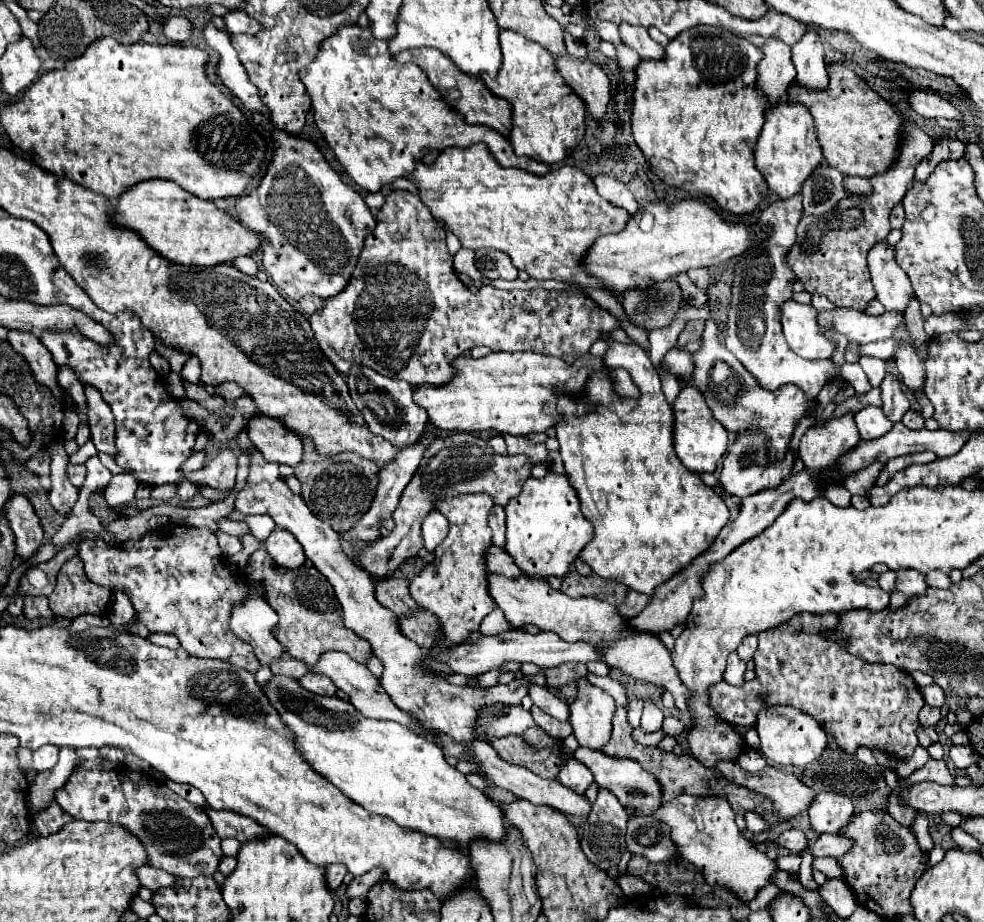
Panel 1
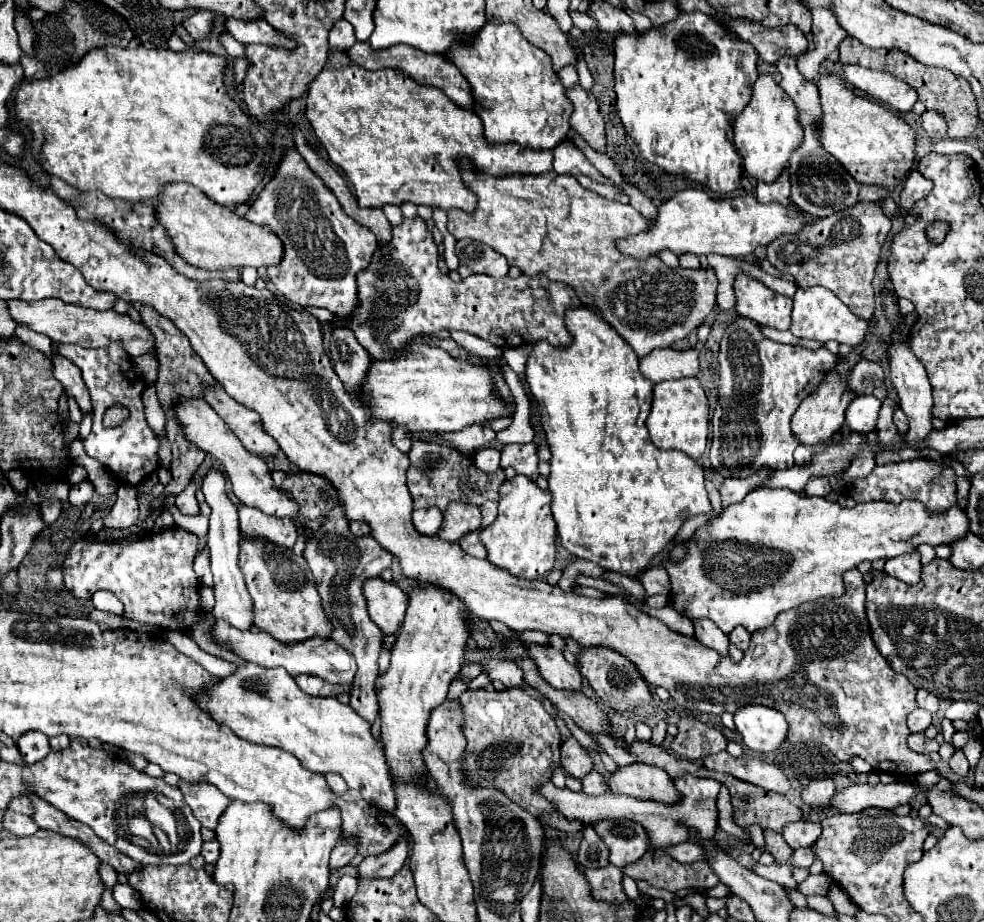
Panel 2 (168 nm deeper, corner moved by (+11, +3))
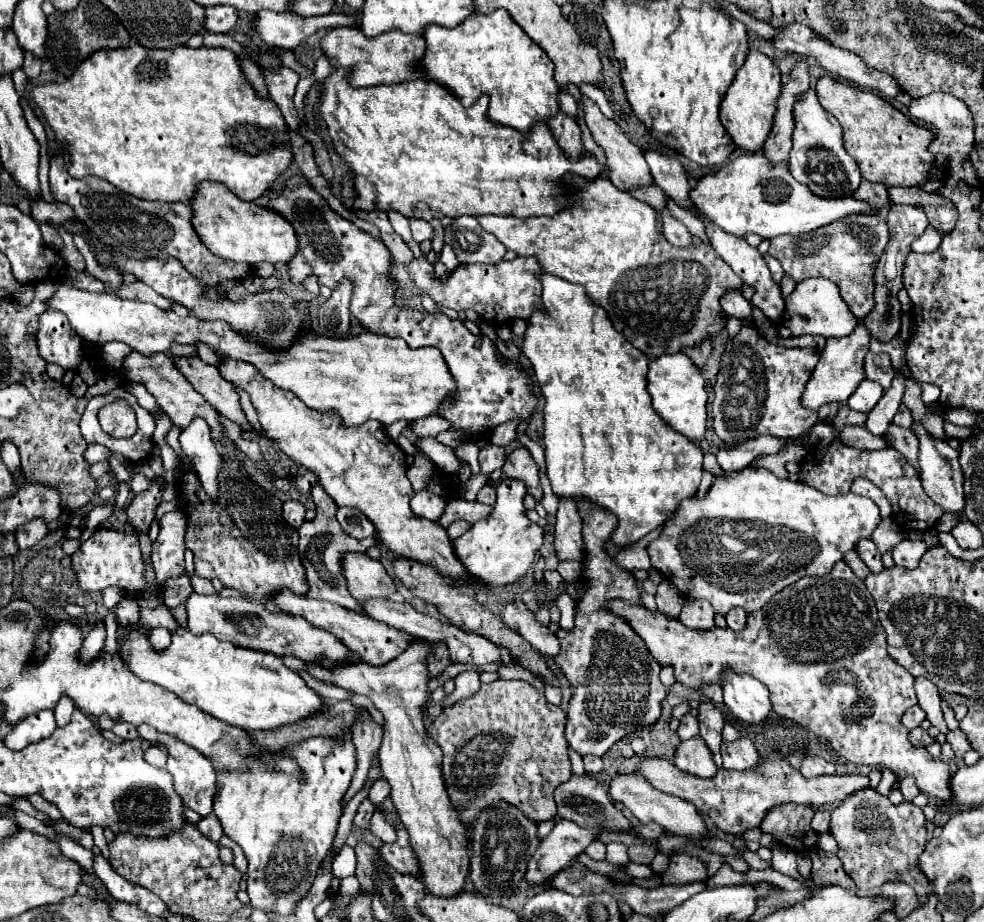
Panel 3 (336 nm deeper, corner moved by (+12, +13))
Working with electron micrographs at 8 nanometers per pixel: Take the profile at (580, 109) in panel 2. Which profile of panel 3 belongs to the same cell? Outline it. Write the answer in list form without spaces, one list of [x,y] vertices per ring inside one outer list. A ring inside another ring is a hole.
[[[582,96],[582,112],[584,112],[584,122],[586,126],[590,128],[596,144],[606,152],[606,158],[608,158],[608,174],[610,174],[610,182],[620,188],[620,190],[628,190],[632,186],[648,186],[652,184],[652,176],[650,176],[650,170],[648,170],[648,164],[644,160],[644,154],[638,146],[634,146],[624,134],[622,130],[618,128],[618,124],[610,118],[606,118],[600,108],[586,96]]]

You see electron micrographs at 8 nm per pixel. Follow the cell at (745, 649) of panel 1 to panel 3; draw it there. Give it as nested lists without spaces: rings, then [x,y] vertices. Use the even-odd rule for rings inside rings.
[[[734,608],[734,610],[730,610],[730,612],[726,614],[728,628],[740,632],[740,630],[744,628],[744,624],[746,624],[746,618],[748,618],[748,614],[746,614],[742,608]]]

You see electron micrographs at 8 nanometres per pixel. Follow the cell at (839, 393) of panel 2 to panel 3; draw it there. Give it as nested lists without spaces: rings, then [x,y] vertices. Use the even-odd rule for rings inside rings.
[[[858,324],[856,330],[850,336],[844,338],[828,338],[826,346],[820,354],[820,360],[806,384],[804,396],[802,396],[802,404],[808,410],[818,412],[824,404],[830,402],[846,402],[850,398],[850,394],[858,388],[858,384],[866,378],[864,376],[864,356],[868,352],[868,342],[870,342],[870,334],[868,330]]]

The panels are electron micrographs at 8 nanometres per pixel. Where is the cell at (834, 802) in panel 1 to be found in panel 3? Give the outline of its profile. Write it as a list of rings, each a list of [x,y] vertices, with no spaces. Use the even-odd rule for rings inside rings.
[[[808,756],[808,758],[802,762],[800,772],[802,772],[806,778],[814,778],[814,776],[824,776],[824,774],[836,774],[836,766],[834,766],[832,762],[826,762],[826,760],[820,758],[820,756]]]

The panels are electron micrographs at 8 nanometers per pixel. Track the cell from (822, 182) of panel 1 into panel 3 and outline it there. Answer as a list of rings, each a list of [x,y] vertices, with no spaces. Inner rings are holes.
[[[810,88],[804,94],[804,100],[800,100],[800,104],[796,104],[794,120],[796,120],[794,134],[792,134],[794,146],[792,146],[790,158],[788,158],[790,174],[798,182],[806,184],[810,188],[810,192],[820,198],[852,196],[862,182],[862,174],[860,174],[854,158],[848,156],[848,152],[844,150],[842,130],[840,130],[838,120],[830,112],[824,112],[814,88]]]

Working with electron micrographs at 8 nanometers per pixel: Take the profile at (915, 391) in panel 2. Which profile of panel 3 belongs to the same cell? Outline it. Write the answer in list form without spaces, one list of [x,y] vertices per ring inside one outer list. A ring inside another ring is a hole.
[[[914,422],[910,426],[912,432],[916,432],[918,442],[920,442],[920,450],[918,450],[918,462],[920,462],[920,480],[922,486],[926,490],[926,494],[940,504],[946,512],[962,512],[964,508],[964,490],[962,490],[962,468],[960,468],[960,460],[958,460],[958,450],[952,450],[950,444],[936,440],[920,422]]]

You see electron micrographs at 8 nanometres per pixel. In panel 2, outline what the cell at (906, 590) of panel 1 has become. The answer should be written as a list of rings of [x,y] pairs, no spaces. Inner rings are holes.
[[[917,552],[911,554],[903,554],[897,558],[887,560],[885,564],[885,572],[899,578],[905,584],[917,584],[921,578],[921,560]]]

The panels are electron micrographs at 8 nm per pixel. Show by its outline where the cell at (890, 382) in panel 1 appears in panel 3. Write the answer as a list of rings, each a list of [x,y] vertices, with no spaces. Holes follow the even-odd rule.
[[[892,424],[888,428],[888,432],[884,434],[884,438],[886,438],[890,448],[898,450],[912,466],[918,468],[918,460],[916,460],[916,456],[918,456],[918,440],[916,440],[916,434],[910,432],[910,428],[898,428],[896,424]]]

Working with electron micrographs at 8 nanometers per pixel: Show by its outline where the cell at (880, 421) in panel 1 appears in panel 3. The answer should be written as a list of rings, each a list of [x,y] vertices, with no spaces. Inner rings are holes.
[[[864,380],[858,388],[856,388],[856,392],[848,398],[848,406],[852,408],[852,410],[856,410],[856,412],[870,412],[874,406],[876,406],[876,402],[880,400],[880,396],[882,396],[882,386],[880,384],[876,384],[876,382],[870,382],[870,380]]]

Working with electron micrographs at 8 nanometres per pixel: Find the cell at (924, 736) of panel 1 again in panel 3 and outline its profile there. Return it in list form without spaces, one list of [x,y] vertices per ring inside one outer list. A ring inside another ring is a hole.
[[[914,728],[910,730],[910,742],[914,746],[928,746],[928,744],[934,744],[934,738],[924,728]]]

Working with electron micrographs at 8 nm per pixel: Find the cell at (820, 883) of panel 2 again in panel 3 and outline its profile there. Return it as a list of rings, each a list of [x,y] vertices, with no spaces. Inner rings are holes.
[[[776,842],[772,846],[772,854],[774,854],[772,856],[774,870],[778,870],[778,872],[782,872],[782,874],[786,874],[786,876],[790,876],[790,878],[794,878],[798,882],[804,882],[804,878],[796,870],[796,854],[788,846]]]

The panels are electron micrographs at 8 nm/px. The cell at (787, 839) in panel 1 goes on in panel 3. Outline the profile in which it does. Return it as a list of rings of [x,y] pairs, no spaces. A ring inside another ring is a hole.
[[[818,810],[818,812],[814,814],[810,826],[812,826],[814,832],[822,834],[822,832],[828,832],[828,822],[830,822],[830,812],[826,812],[826,810]]]

